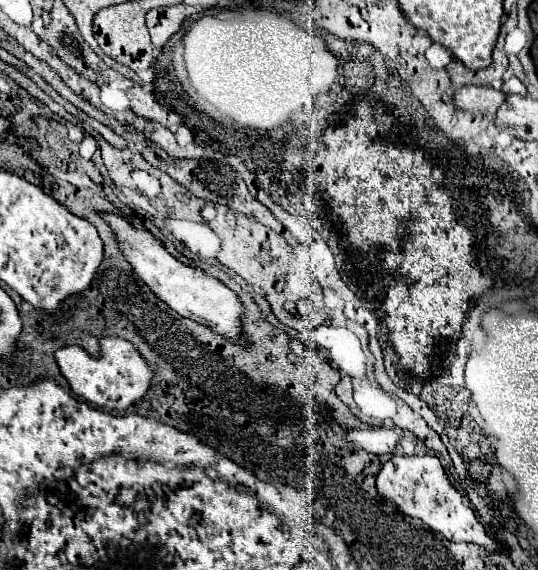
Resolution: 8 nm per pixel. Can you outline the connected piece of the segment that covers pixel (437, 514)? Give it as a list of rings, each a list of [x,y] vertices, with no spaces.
[[[435,455],[391,457],[377,475],[377,493],[381,499],[393,503],[403,515],[423,521],[433,531],[441,533],[445,539],[473,541],[483,545],[485,549],[491,549],[491,551],[497,549],[497,543],[483,531],[483,525],[475,519],[473,509],[463,503],[463,497],[459,495],[459,491],[449,483],[445,469]]]

